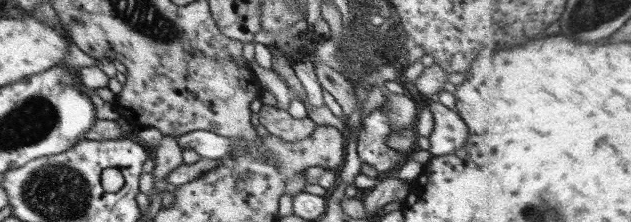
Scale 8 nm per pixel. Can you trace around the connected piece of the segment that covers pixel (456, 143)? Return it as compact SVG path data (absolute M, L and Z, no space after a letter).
M437 101L429 103L428 109L433 113L435 125L429 138L431 146L425 153L430 156L447 156L462 148L467 141L469 131L467 124L456 110L451 110Z

